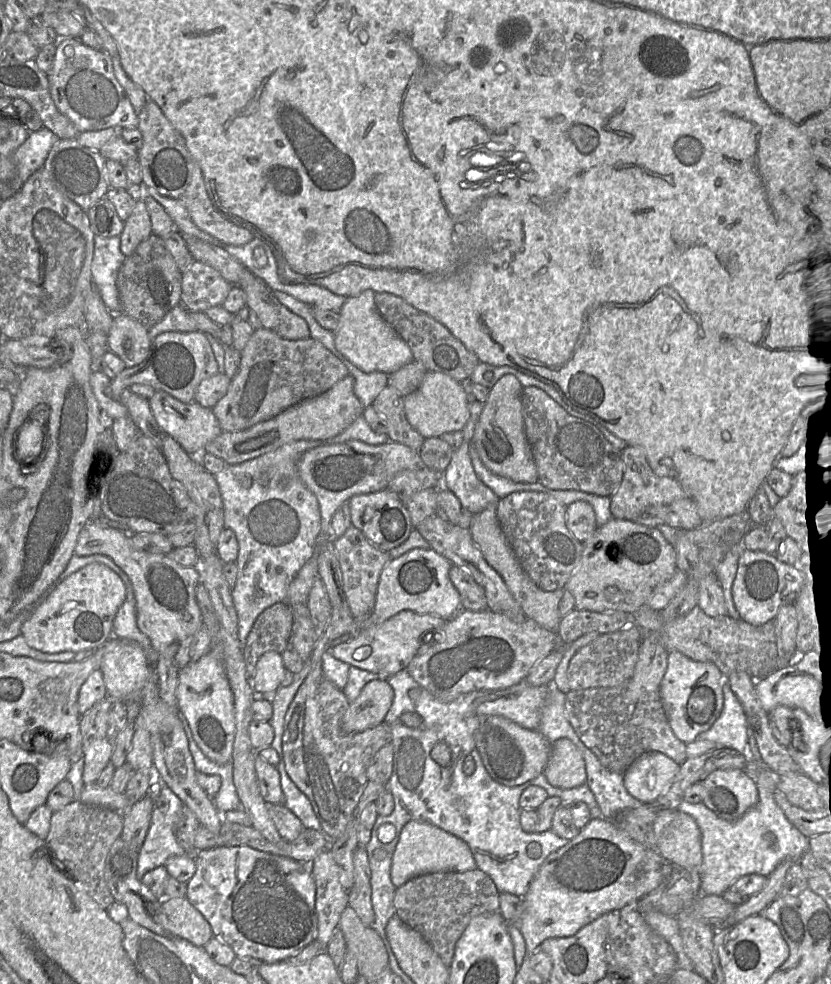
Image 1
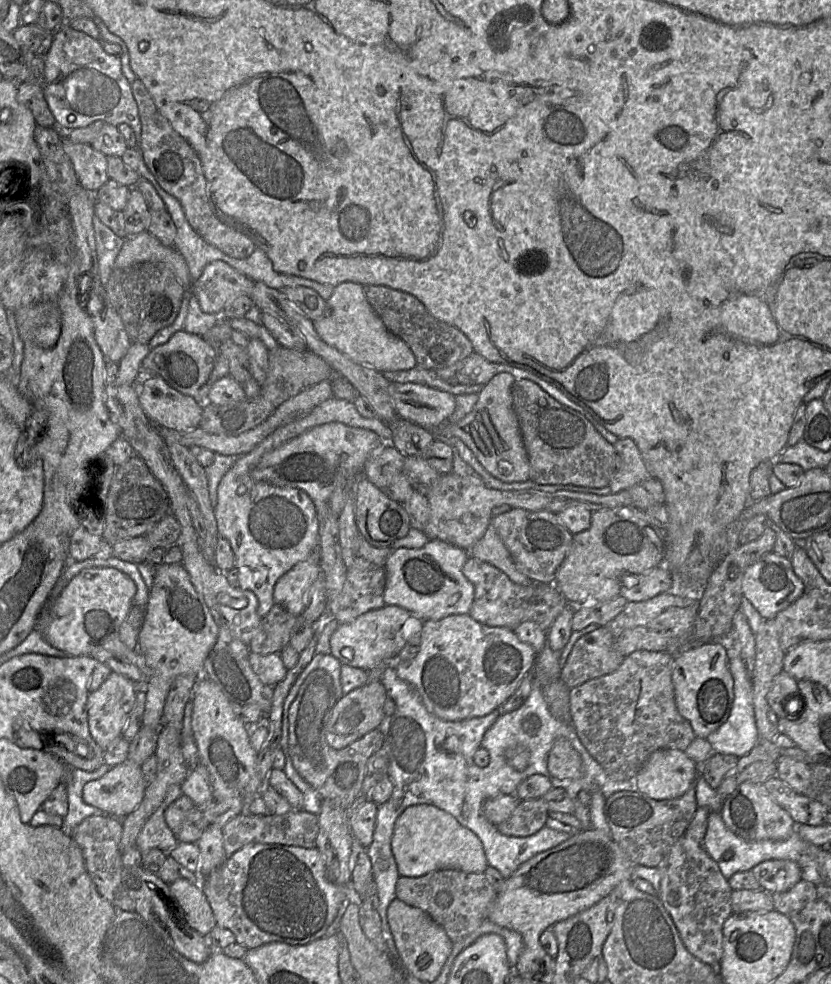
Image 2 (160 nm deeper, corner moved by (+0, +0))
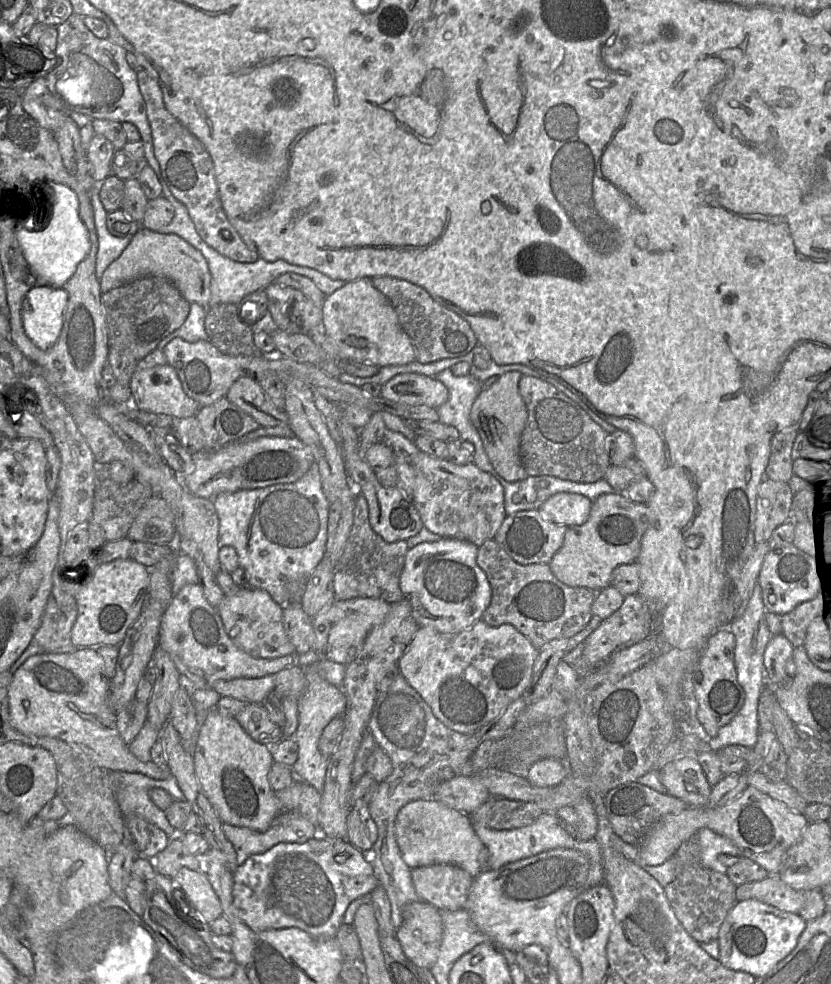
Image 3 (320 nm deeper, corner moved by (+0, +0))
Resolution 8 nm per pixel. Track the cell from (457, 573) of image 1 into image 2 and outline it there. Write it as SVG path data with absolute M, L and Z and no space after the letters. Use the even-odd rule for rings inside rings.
M469 557L462 568L463 575L473 584L474 599L469 611L477 622L490 627L517 628L522 622L532 621L547 631L558 615L569 604L553 583L519 585L495 566Z

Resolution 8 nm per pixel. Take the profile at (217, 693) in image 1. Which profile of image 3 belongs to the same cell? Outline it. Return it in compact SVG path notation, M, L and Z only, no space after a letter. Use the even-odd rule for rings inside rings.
M217 708L210 710L198 733L194 763L198 782L223 823L264 832L270 827L273 819L283 812L281 802L268 780L273 764L272 747L253 740L236 718L222 714Z

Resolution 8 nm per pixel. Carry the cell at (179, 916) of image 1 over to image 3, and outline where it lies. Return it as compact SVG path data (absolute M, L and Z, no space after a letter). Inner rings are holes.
M182 867L173 881L185 892L193 908L206 923L210 924L223 915L221 902L205 873Z

